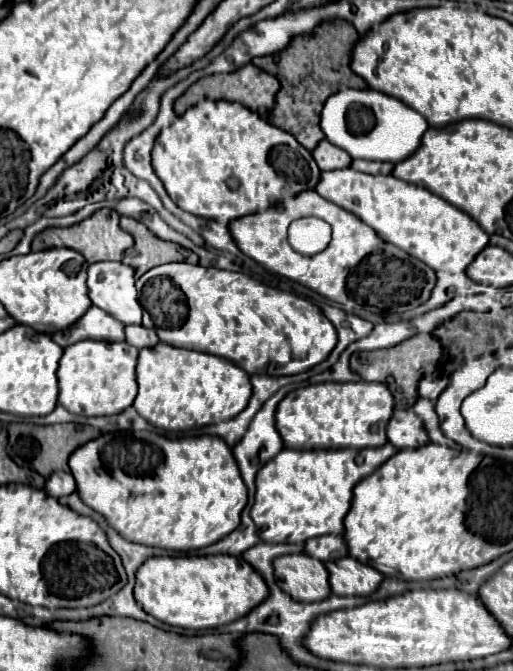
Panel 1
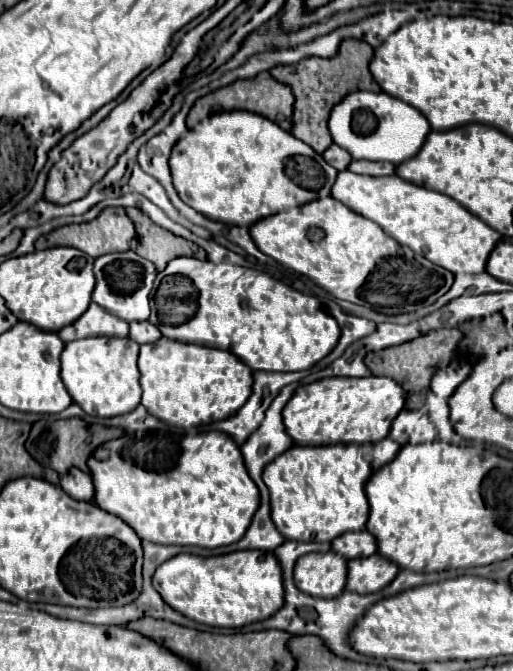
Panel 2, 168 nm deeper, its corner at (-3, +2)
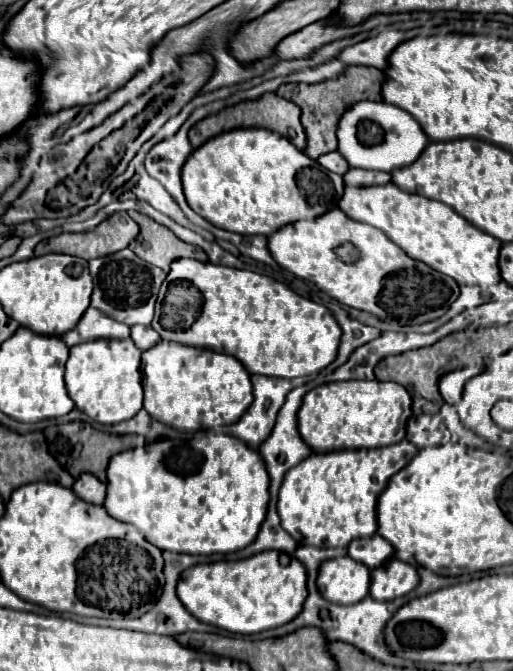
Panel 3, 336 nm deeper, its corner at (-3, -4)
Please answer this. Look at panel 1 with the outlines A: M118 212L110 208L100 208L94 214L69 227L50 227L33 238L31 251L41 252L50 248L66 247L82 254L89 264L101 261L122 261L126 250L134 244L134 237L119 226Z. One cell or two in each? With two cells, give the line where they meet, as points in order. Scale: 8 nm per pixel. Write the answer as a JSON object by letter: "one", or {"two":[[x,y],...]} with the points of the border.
{"A":"one"}

